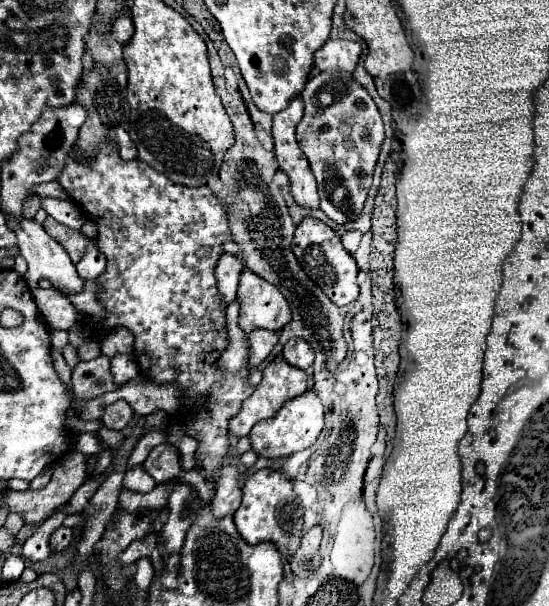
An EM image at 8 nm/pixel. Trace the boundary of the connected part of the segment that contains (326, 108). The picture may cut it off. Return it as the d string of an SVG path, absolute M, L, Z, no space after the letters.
M338 70L318 72L310 78L302 100L304 118L296 128L296 140L316 176L320 210L336 224L356 220L368 198L374 166L384 142L384 124L378 106L352 74Z

